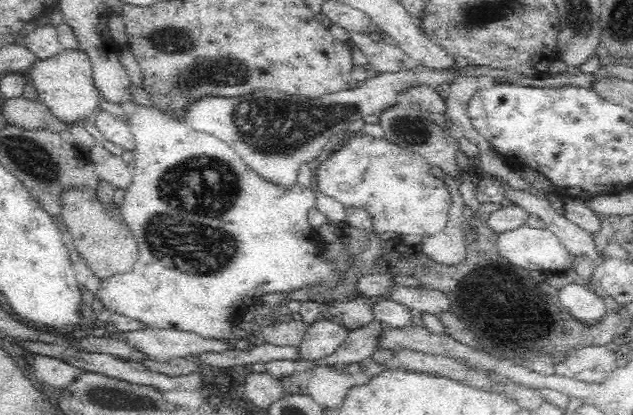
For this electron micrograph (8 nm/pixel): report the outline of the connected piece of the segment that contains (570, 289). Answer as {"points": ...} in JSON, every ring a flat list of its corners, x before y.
{"points":[[569,282,557,289,560,304,564,305,568,312,584,323,595,323,606,312,603,297,580,282]]}

